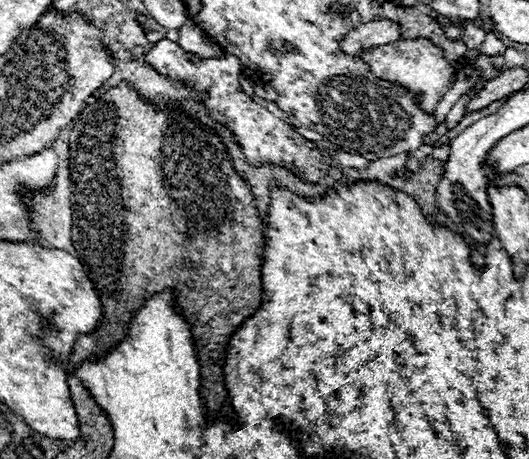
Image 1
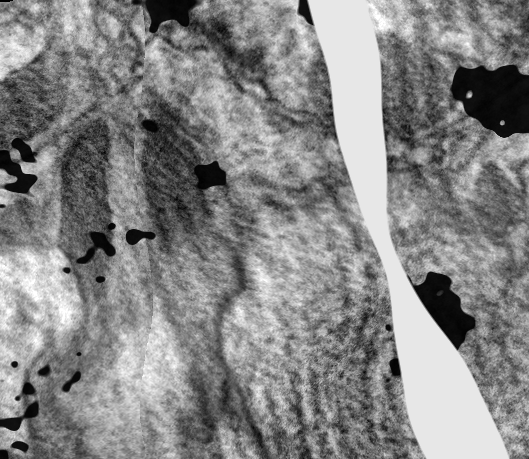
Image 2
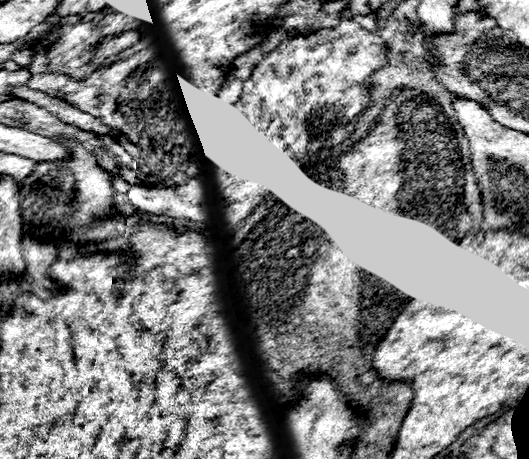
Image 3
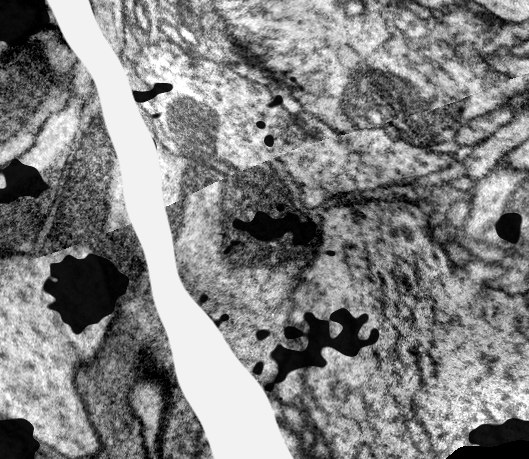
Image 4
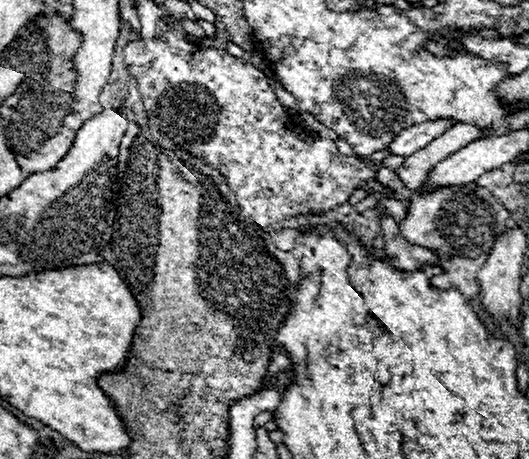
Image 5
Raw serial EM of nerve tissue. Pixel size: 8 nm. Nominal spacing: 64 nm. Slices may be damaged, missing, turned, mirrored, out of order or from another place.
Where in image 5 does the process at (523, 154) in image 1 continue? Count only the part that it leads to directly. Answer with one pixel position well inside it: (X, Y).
(467, 166)

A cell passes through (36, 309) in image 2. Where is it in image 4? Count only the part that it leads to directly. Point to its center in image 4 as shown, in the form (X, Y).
(15, 327)

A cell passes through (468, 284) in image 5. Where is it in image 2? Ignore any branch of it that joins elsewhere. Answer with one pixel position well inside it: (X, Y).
(517, 240)

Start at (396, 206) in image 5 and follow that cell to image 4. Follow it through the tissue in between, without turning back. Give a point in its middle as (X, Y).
(458, 215)

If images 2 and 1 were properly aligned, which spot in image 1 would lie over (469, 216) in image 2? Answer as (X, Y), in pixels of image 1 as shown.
(447, 243)

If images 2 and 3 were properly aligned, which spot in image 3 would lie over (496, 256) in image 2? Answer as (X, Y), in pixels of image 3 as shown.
(59, 274)

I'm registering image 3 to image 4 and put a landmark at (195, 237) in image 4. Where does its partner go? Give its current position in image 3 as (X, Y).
(335, 301)

